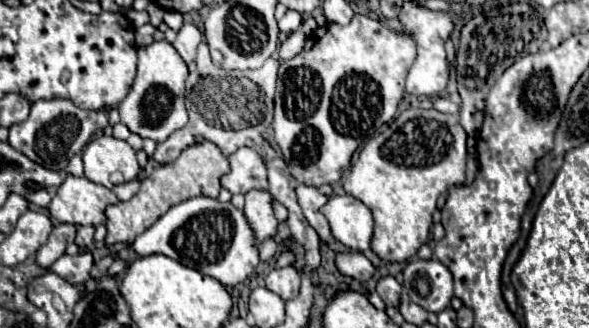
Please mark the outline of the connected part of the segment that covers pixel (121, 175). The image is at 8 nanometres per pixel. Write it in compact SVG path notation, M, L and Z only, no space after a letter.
M98 136L94 138L82 152L84 176L106 188L112 188L120 182L130 182L140 174L140 166L136 162L136 152L128 142L118 140L114 136Z

